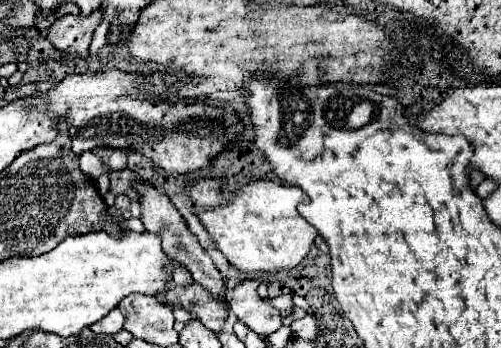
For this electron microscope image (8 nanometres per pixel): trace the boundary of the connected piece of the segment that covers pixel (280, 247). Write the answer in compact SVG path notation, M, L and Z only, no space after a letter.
M259 179L243 185L229 205L217 209L203 209L197 217L205 231L211 235L215 247L235 269L243 273L277 273L297 267L319 237L319 231L313 229L297 213L295 205L307 201L307 195L299 187Z

